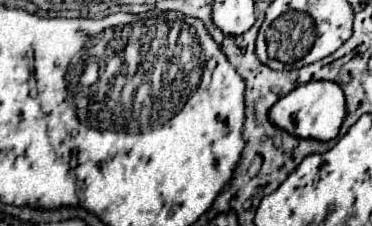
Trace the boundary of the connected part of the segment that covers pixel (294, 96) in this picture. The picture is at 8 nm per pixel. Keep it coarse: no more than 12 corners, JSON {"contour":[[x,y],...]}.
{"contour":[[301,84],[269,108],[297,136],[333,140],[345,118],[343,90]]}

